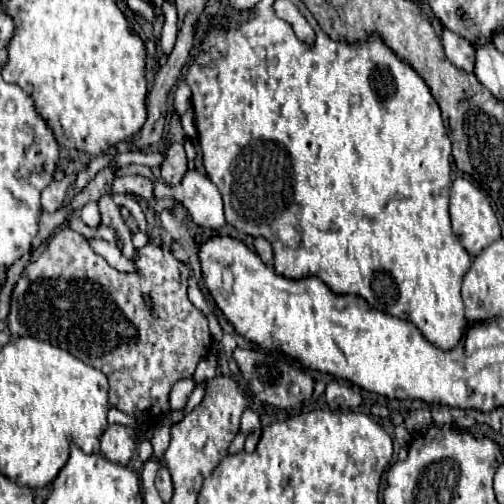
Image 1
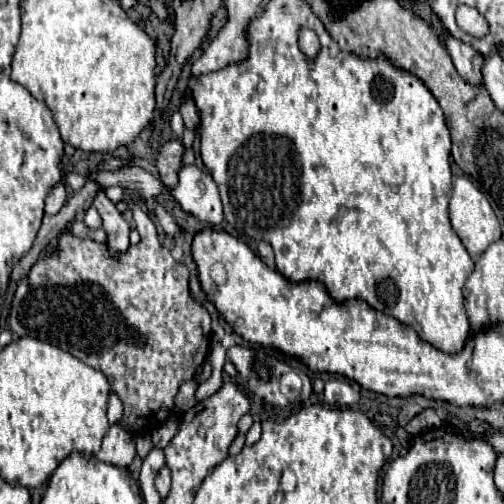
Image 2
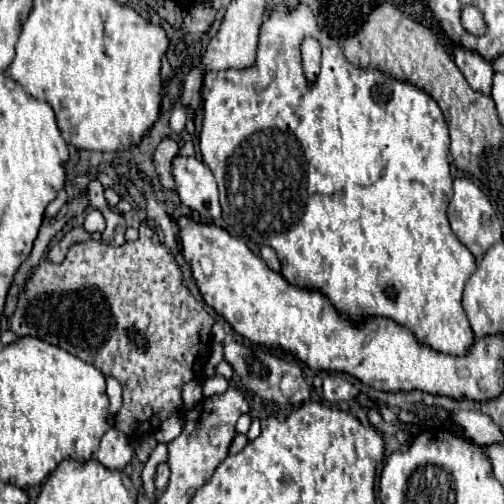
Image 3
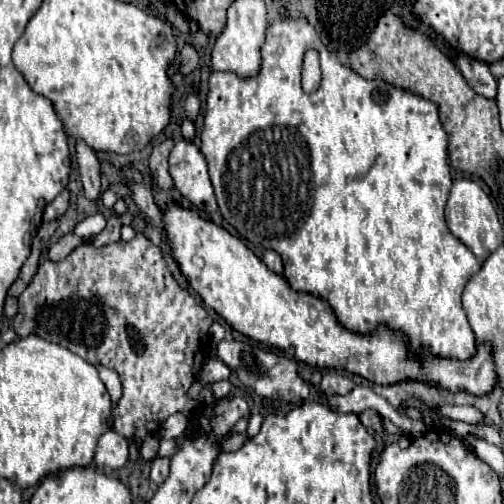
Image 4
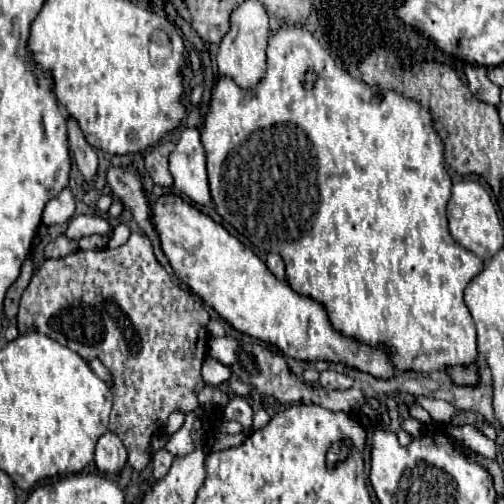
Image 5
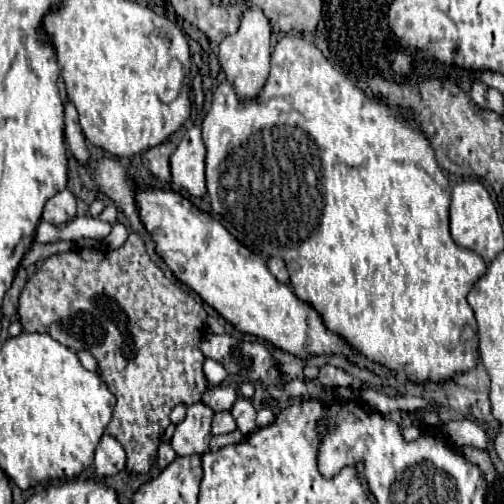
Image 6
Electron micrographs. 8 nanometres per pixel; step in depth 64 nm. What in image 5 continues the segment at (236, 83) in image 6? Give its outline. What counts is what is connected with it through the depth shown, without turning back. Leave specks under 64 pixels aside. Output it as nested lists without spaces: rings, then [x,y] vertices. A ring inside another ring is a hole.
[[[260,6],[254,8],[242,8],[232,16],[232,28],[224,36],[218,48],[218,70],[220,74],[232,78],[240,88],[254,88],[264,76],[266,76],[266,46],[268,46],[268,14]]]

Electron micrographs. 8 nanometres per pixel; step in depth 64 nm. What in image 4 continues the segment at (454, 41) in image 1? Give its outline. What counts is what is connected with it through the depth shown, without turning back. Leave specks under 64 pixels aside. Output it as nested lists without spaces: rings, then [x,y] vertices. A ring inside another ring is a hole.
[[[460,56],[458,58],[458,66],[462,70],[462,76],[466,78],[466,82],[470,84],[470,88],[488,98],[488,100],[496,100],[496,78],[488,72],[488,64],[480,62],[480,60],[474,60],[474,58],[468,58],[468,56]]]

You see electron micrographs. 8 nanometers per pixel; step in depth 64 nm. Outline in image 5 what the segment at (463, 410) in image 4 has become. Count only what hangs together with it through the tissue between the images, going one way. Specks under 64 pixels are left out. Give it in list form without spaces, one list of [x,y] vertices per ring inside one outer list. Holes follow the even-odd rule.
[[[424,396],[416,397],[415,404],[428,410],[436,422],[448,422],[458,412],[452,404],[448,404],[444,400],[432,400],[432,398],[424,398]]]

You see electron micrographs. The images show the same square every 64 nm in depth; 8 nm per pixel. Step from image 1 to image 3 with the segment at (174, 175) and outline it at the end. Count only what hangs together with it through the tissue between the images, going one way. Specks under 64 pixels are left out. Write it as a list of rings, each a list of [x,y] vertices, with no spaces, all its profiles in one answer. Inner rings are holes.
[[[172,138],[162,140],[154,150],[154,168],[160,176],[160,184],[166,190],[174,190],[174,186],[176,186],[172,180],[172,172],[170,172],[172,170],[172,156],[176,156],[176,152],[180,152],[180,146]]]

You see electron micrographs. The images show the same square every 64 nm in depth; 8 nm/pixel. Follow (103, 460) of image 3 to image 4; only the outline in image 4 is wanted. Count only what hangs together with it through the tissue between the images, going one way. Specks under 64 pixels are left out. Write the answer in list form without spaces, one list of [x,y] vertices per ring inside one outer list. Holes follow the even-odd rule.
[[[108,430],[100,436],[94,462],[100,470],[120,470],[128,462],[128,442],[124,436]]]

